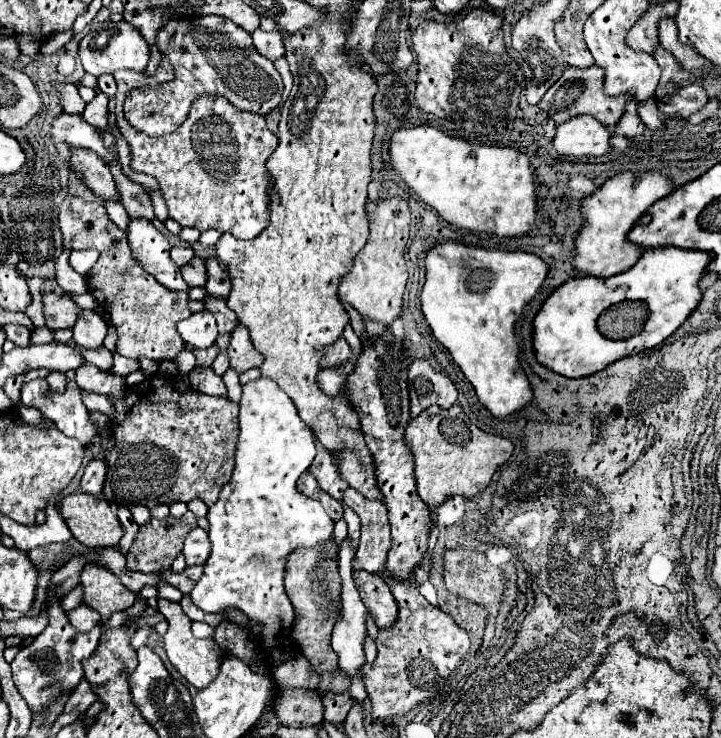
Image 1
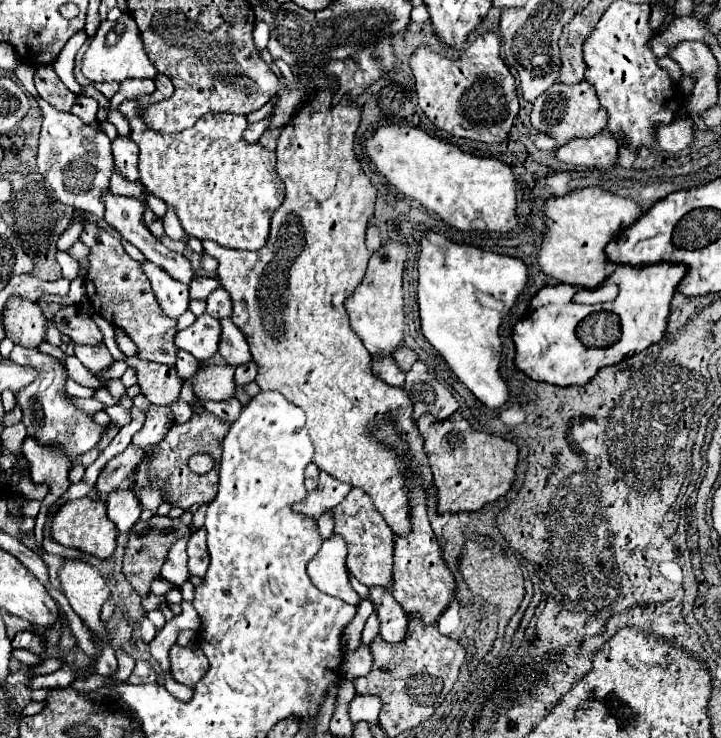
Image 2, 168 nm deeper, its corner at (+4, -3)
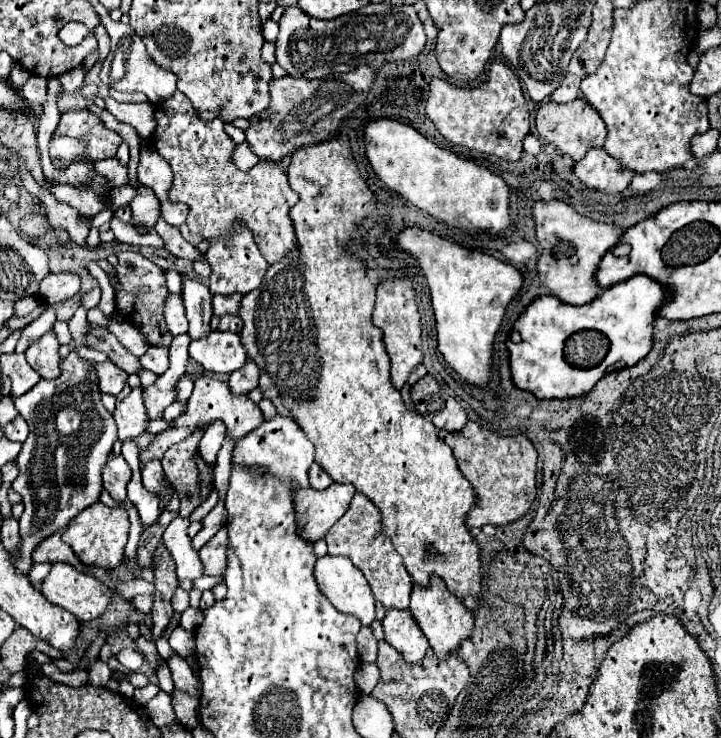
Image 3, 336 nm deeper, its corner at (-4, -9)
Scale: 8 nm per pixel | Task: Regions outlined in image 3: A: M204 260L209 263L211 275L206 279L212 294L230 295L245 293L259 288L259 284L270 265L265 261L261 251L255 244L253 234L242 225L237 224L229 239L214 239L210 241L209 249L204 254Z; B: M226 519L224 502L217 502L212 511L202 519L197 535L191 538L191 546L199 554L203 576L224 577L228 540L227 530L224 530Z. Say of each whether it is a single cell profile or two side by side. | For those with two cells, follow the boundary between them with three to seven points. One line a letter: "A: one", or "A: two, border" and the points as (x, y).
A: one
B: two, border (223, 528), (210, 539), (197, 551)

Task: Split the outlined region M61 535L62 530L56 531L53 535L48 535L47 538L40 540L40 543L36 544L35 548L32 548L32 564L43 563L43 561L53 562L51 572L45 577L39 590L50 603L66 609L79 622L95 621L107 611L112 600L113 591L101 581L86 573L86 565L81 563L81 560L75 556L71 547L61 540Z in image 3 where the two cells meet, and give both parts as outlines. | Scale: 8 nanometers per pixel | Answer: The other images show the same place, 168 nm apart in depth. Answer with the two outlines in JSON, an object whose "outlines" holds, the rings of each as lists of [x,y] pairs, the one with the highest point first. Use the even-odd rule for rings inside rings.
{"outlines":[[[[62,530],[40,540],[40,543],[36,544],[35,548],[32,548],[32,564],[43,563],[43,561],[64,561],[73,565],[78,571],[86,572],[86,565],[81,563],[81,560],[75,556],[71,547],[61,540],[61,535]]],[[[64,561],[53,562],[51,572],[45,577],[39,590],[50,603],[66,609],[79,622],[90,622],[99,619],[107,611],[113,596],[113,591],[101,581],[86,572],[78,571],[73,565]]]]}

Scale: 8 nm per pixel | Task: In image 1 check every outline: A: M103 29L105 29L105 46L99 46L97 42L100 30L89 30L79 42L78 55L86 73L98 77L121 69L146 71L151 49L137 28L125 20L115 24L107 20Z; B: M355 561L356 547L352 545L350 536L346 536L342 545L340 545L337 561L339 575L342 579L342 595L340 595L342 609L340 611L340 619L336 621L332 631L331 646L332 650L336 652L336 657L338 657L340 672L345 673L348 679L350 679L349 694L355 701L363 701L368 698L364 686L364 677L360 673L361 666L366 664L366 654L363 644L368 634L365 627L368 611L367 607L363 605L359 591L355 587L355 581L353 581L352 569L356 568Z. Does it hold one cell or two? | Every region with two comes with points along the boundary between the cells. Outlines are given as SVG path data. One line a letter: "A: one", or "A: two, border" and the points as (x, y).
A: one
B: one

